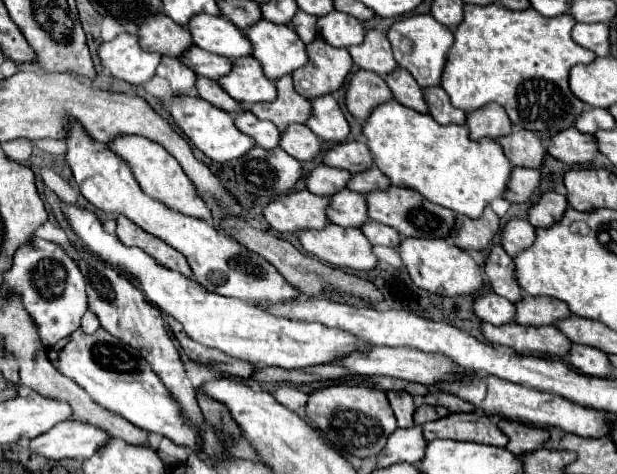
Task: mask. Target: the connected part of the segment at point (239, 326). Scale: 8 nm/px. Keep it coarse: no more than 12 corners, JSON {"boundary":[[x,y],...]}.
{"boundary":[[61,201],[93,255],[135,279],[193,341],[253,365],[303,369],[371,347],[205,291]]}

